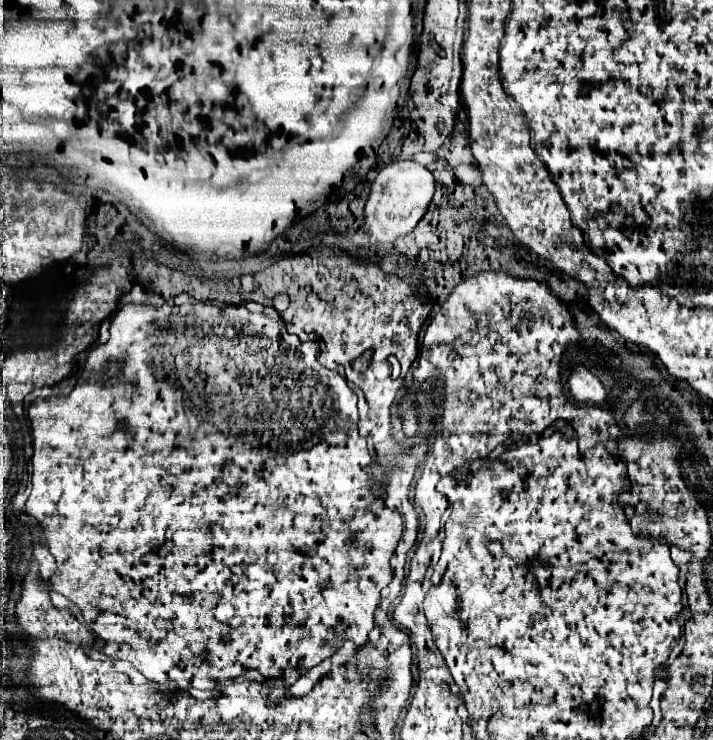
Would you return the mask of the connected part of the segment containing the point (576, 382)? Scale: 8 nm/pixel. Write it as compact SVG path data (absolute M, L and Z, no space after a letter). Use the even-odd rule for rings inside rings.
M582 365L572 369L568 385L578 403L604 403L604 399L606 399L604 385L598 381L596 375L592 375Z

